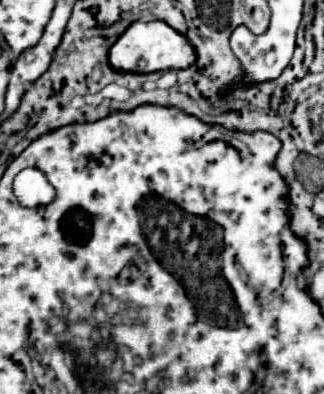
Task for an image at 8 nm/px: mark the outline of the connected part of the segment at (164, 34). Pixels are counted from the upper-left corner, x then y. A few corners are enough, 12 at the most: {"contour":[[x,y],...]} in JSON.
{"contour":[[135,21],[111,47],[123,73],[185,69],[195,51],[167,23]]}

